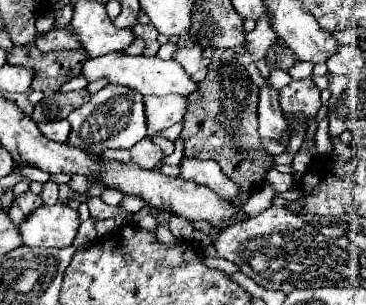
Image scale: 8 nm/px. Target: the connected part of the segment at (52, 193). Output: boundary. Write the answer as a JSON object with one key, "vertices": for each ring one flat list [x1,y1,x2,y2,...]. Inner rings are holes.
{"vertices":[[46,182,40,196,42,196,44,204,56,204,58,202,58,184,56,182]]}

